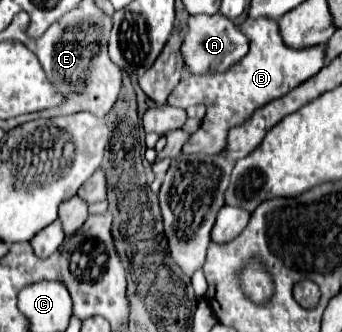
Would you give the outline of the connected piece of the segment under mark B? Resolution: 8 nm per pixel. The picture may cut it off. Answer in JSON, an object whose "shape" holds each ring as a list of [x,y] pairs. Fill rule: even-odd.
{"shape":[[[248,17],[240,25],[240,31],[248,35],[250,43],[250,51],[240,63],[236,63],[226,73],[188,75],[188,77],[184,75],[180,83],[172,89],[172,95],[168,95],[168,103],[174,107],[190,107],[190,105],[206,107],[206,115],[202,119],[200,129],[188,137],[188,143],[182,147],[182,153],[206,153],[206,155],[220,153],[226,145],[226,135],[232,127],[250,119],[250,115],[268,101],[290,93],[294,87],[316,75],[326,65],[324,47],[320,45],[308,49],[286,47],[280,37],[278,23],[274,19]]]}

